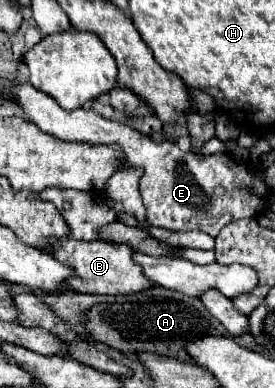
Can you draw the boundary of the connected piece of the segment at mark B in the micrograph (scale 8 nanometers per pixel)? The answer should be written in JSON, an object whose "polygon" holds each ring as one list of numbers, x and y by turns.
{"polygon":[[64,238,52,246,50,254,74,270,74,276,68,280,68,286,76,292,122,296,122,294,136,294,136,292,142,292,142,290,148,290,154,286,144,276,140,264,136,264,132,260,136,250,132,250,128,244,110,244,104,240,84,242,84,240]]}

